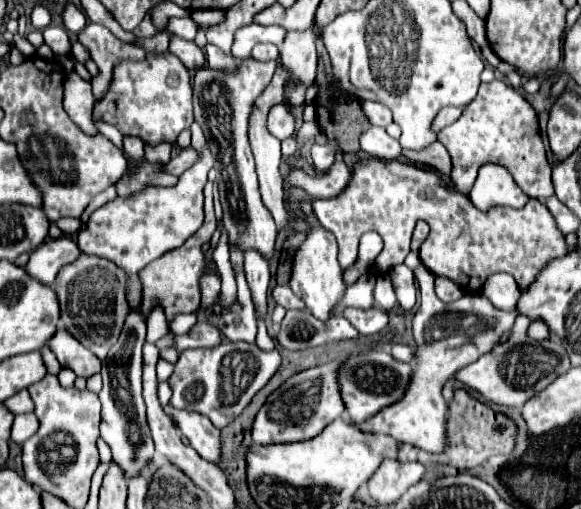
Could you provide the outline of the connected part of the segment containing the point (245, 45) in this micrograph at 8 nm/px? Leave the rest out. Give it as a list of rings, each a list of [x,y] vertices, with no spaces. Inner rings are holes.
[[[248,24],[242,26],[236,34],[234,34],[234,42],[232,42],[232,56],[236,60],[244,60],[246,56],[250,56],[252,48],[260,42],[272,42],[272,44],[280,44],[282,38],[286,36],[286,30],[278,28],[278,26],[258,26],[258,24]]]

